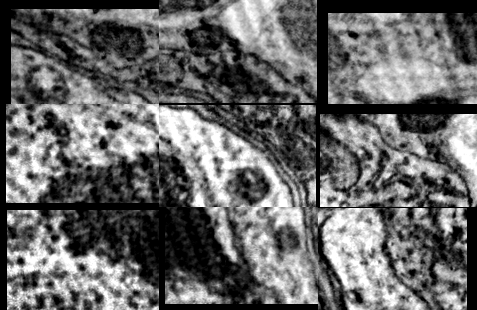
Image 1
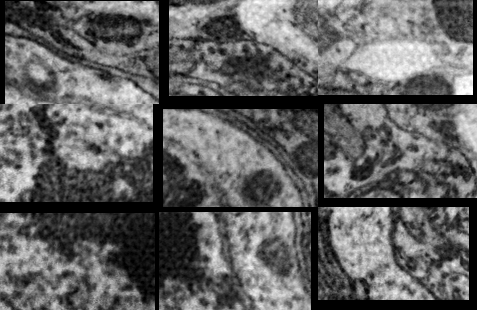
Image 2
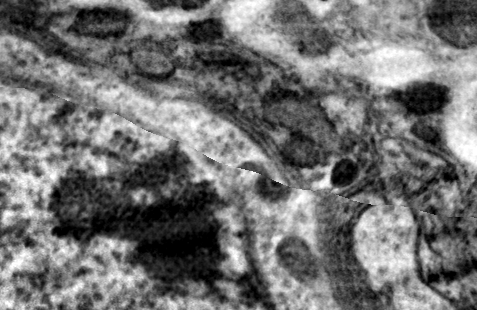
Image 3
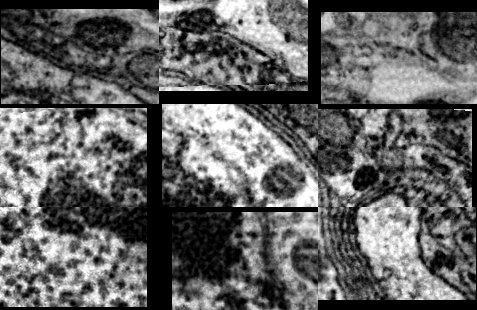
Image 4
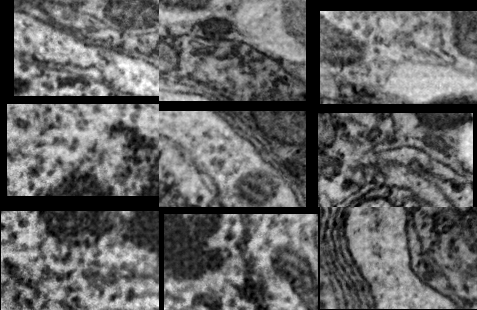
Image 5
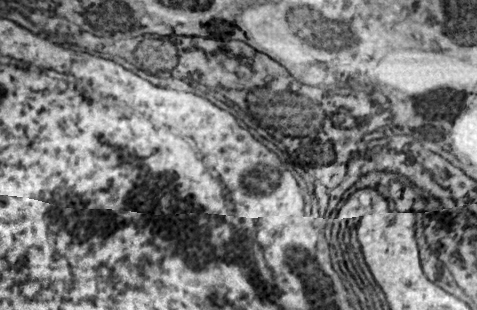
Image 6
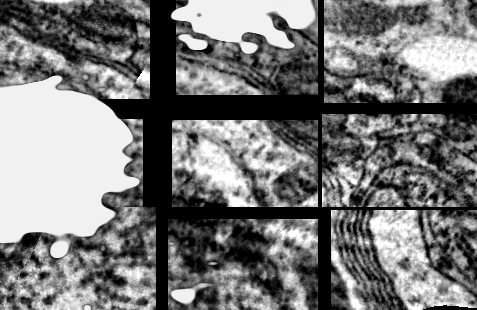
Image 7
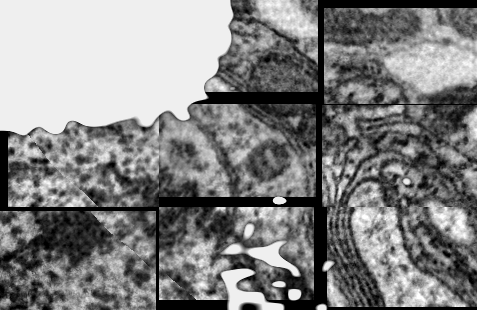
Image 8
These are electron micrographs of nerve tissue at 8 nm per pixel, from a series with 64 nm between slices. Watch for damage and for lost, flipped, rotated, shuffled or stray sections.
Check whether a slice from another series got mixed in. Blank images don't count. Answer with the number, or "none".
none

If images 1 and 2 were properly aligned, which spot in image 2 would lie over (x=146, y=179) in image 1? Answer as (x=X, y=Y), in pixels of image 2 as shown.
(x=134, y=178)

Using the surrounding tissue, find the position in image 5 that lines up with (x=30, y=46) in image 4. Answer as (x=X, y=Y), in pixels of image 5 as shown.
(x=58, y=28)

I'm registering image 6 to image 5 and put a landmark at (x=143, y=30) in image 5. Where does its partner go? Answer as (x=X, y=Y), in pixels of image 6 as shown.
(x=118, y=37)

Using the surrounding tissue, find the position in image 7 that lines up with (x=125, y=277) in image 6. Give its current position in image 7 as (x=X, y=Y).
(x=116, y=264)

